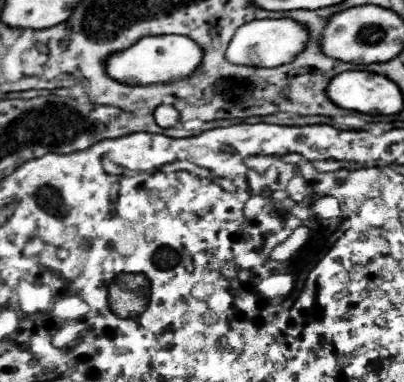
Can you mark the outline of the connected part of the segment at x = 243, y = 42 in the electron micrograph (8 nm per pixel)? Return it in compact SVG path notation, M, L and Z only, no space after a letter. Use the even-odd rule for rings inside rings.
M291 18L253 20L249 24L243 24L235 32L227 48L227 60L233 64L245 64L255 68L277 68L293 62L307 48L307 42L309 42L309 30Z

